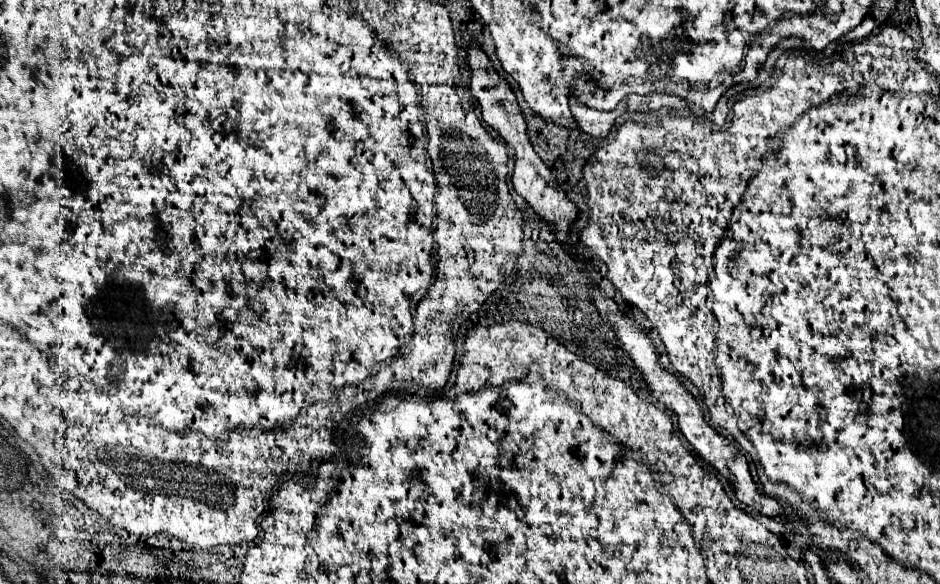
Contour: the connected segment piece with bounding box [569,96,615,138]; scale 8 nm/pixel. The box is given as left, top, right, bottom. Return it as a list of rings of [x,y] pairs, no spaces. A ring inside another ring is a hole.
[[[575,96],[569,98],[569,104],[571,104],[571,114],[573,118],[577,120],[579,128],[589,134],[589,136],[595,136],[595,138],[605,138],[615,122],[615,112],[599,112],[599,110],[593,110],[585,104],[581,104]]]

